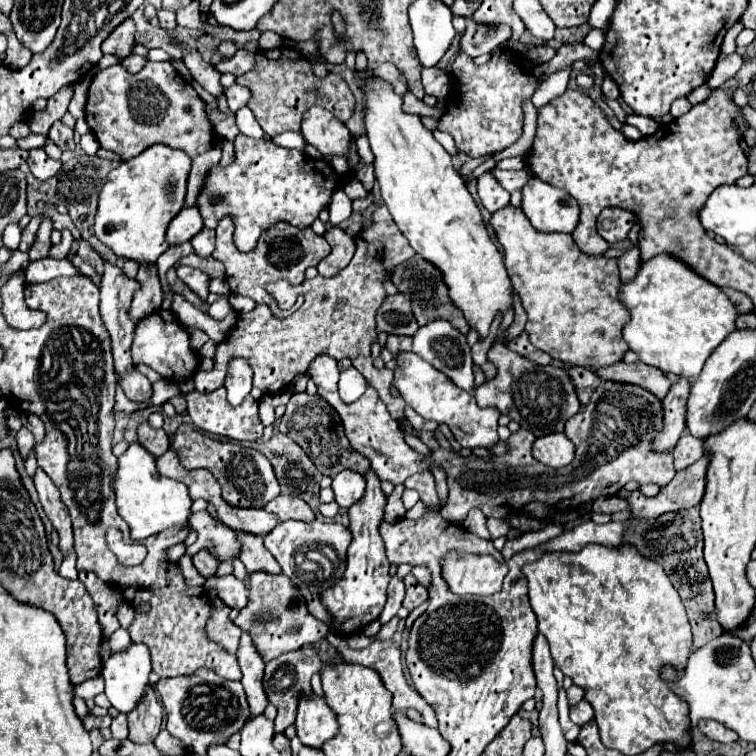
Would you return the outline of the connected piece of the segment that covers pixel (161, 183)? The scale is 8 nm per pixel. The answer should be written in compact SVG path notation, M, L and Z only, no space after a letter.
M156 144L140 156L122 162L108 174L98 194L98 210L94 218L94 234L116 256L138 264L156 264L158 256L168 250L166 228L172 218L186 206L186 180L190 174L190 158L182 150Z

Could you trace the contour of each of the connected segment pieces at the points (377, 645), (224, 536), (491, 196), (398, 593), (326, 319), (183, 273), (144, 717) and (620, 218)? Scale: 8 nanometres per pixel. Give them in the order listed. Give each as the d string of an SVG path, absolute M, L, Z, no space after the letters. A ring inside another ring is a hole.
M330 632L330 634L328 634L328 642L334 644L336 648L340 648L340 652L342 652L342 656L344 656L344 662L348 662L348 664L362 664L362 666L372 668L372 670L378 672L378 676L382 678L384 686L392 692L392 706L394 706L394 710L398 710L398 708L410 708L410 706L412 706L412 708L416 708L416 710L422 714L422 720L424 720L426 726L438 728L438 726L436 726L438 722L436 722L434 710L426 704L426 700L420 698L420 694L418 694L416 690L412 690L412 688L408 686L408 682L406 682L406 678L404 678L404 674L402 674L400 646L398 646L394 640L390 640L390 638L386 638L386 640L374 640L374 642L372 642L368 648L364 648L364 650L352 650L352 648L348 648L348 644L346 644L346 640L344 640L342 636Z
M210 512L190 514L190 528L198 534L198 552L208 550L218 560L238 558L238 532L224 526L220 520L212 518Z
M486 172L478 178L478 196L480 196L484 208L490 210L492 214L506 208L506 204L510 200L510 194L494 180L494 176L490 172Z
M392 576L390 586L388 586L388 602L384 606L384 612L378 618L380 624L386 624L394 616L394 612L400 610L402 600L404 600L404 582L398 576Z
M378 206L372 212L372 224L364 228L356 238L356 254L352 262L334 278L322 278L316 276L314 280L306 280L302 284L302 296L304 304L290 314L288 318L274 318L270 308L266 304L256 306L252 312L242 314L234 326L234 330L228 334L224 342L218 344L216 356L214 356L214 368L210 371L198 370L194 374L196 390L202 394L214 392L224 385L228 362L236 356L248 358L254 368L254 386L258 386L264 394L274 394L282 388L288 388L292 380L298 374L304 374L310 366L310 362L318 354L330 354L336 360L350 358L354 368L368 380L370 386L374 386L382 398L382 402L388 406L388 412L394 420L404 420L404 406L406 402L400 398L394 398L392 388L392 374L382 374L372 364L372 344L378 340L376 332L376 312L378 306L382 306L382 300L386 300L384 280L390 280L396 266L408 262L414 256L414 250L390 218L390 212L386 206Z
M178 266L178 278L188 284L202 300L206 300L208 296L208 284L210 284L210 276L204 274L202 270L196 270L192 266Z
M154 688L146 690L146 698L142 698L142 704L138 704L128 714L128 728L130 728L130 740L136 744L154 742L156 734L160 732L164 708L156 698Z
M606 208L598 216L598 232L610 244L622 242L622 240L626 240L634 222L636 222L636 218L632 212L622 210L622 208Z

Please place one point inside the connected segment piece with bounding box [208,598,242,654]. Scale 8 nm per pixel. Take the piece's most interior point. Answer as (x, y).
(220, 628)

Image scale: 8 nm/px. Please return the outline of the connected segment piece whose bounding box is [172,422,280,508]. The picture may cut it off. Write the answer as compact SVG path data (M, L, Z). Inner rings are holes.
M182 422L178 426L172 448L178 452L184 468L188 468L188 470L194 470L194 468L210 470L222 486L224 502L230 504L230 506L236 506L236 508L264 508L266 502L270 502L272 498L276 498L280 494L280 486L278 486L276 476L274 476L272 464L258 450L252 450L252 448L246 448L246 446L234 444L234 442L214 440L214 438L194 430L192 424L186 424L186 422Z

